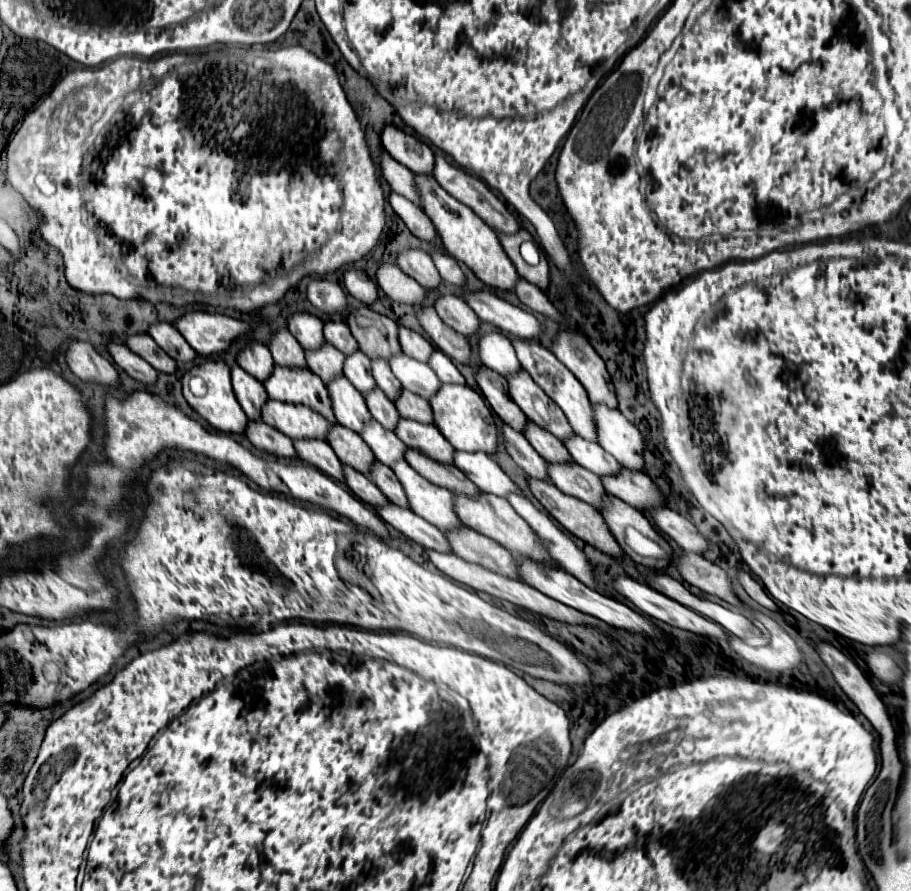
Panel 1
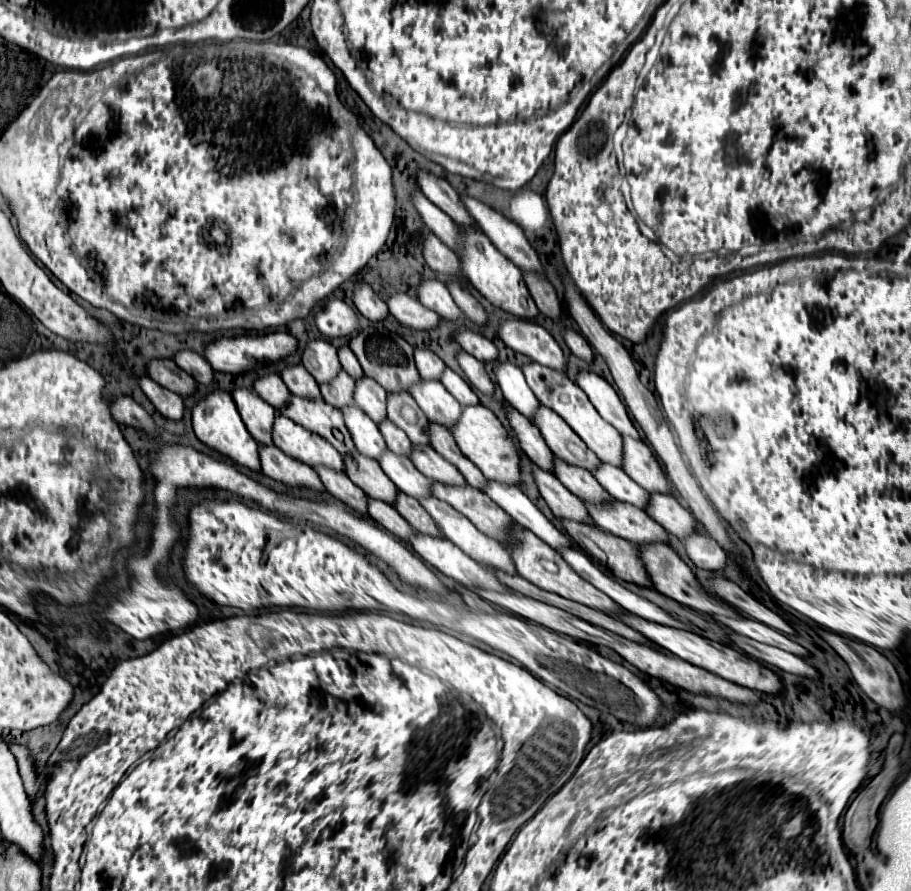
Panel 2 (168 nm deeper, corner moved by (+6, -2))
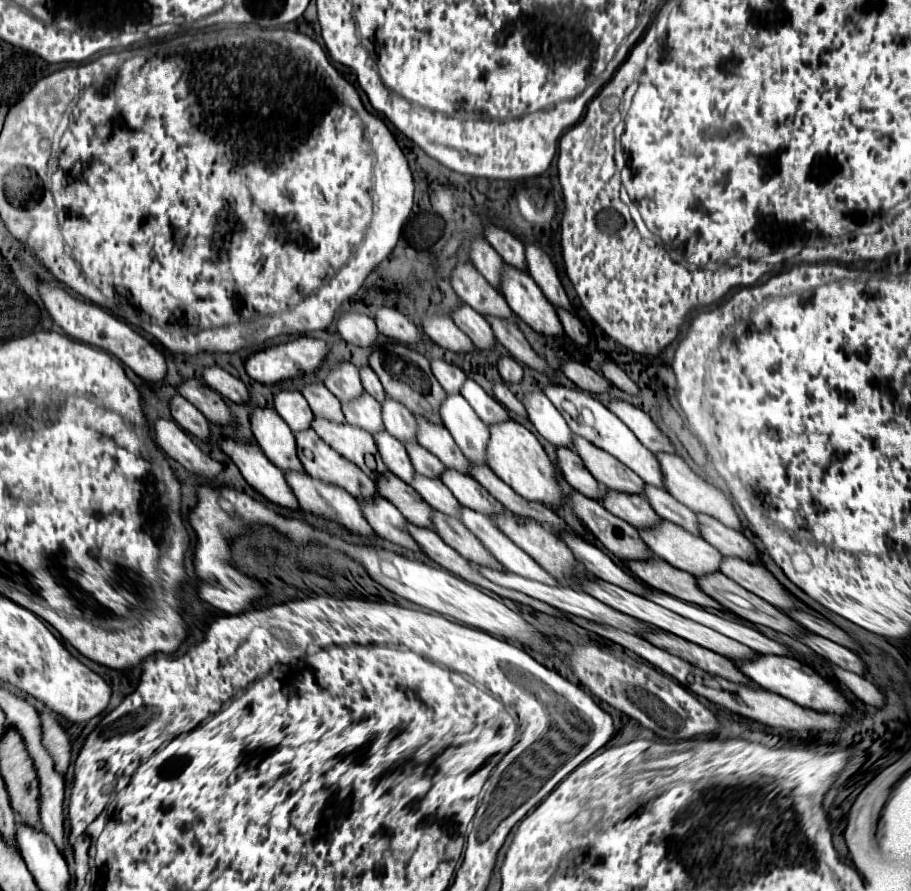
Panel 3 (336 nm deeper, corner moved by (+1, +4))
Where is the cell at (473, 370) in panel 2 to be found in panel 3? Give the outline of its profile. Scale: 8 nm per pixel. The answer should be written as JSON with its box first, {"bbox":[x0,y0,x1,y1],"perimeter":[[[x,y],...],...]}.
{"bbox":[493,383,527,419],"perimeter":[[[493,383],[493,391],[495,391],[495,397],[497,397],[499,403],[503,403],[509,411],[513,411],[513,413],[517,413],[517,415],[527,419],[527,411],[525,411],[523,403],[503,383]]]}

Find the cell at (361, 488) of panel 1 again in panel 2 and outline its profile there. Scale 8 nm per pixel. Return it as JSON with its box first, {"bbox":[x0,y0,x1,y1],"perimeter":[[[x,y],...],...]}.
{"bbox":[368,497,412,539],"perimeter":[[[368,497],[368,515],[378,523],[378,525],[382,525],[384,529],[388,529],[390,533],[394,533],[396,537],[400,537],[400,539],[408,539],[410,537],[410,533],[412,533],[412,529],[410,529],[410,525],[406,523],[406,519],[392,507],[392,505],[388,505],[388,503],[384,503],[384,501],[378,501],[378,499],[370,499]]]}

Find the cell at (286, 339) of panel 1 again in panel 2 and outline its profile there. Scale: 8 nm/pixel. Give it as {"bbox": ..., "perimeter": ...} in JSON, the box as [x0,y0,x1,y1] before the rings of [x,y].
{"bbox":[280,363,320,397],"perimeter":[[[302,363],[296,365],[288,365],[282,373],[280,373],[282,381],[286,383],[286,387],[290,389],[292,395],[302,395],[302,397],[320,397],[320,389],[318,383],[314,381],[314,377],[306,371],[306,367]]]}

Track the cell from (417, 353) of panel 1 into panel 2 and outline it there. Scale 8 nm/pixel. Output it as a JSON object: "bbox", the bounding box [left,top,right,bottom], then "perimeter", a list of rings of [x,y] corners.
{"bbox":[414,349,444,379],"perimeter":[[[414,349],[414,361],[422,379],[440,379],[444,371],[444,361],[430,349]]]}

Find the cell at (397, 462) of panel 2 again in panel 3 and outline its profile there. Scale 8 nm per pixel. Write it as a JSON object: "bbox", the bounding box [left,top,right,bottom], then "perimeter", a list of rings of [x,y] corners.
{"bbox":[411,475,463,519],"perimeter":[[[415,475],[411,487],[437,511],[443,511],[445,515],[451,515],[455,519],[459,519],[459,507],[463,507],[453,495],[451,491],[447,491],[447,487],[443,483],[439,483],[439,479],[429,479],[423,475]]]}

